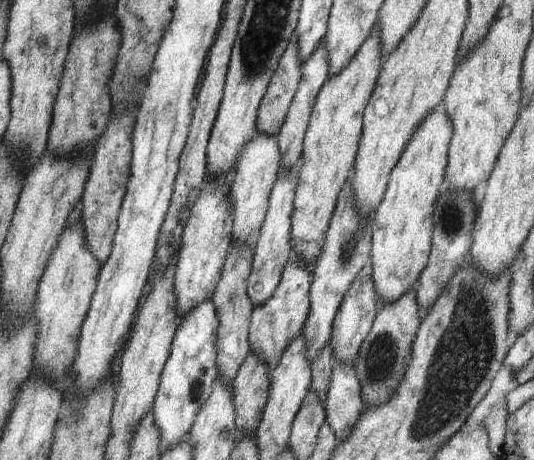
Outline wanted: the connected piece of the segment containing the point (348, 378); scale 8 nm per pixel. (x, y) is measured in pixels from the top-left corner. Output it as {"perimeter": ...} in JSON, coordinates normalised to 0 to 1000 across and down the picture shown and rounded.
{"perimeter":[[[631,787],[625,796],[609,876],[612,920],[624,928],[637,961],[659,943],[663,926],[684,900],[685,876],[678,857],[676,815],[665,791]]]}

